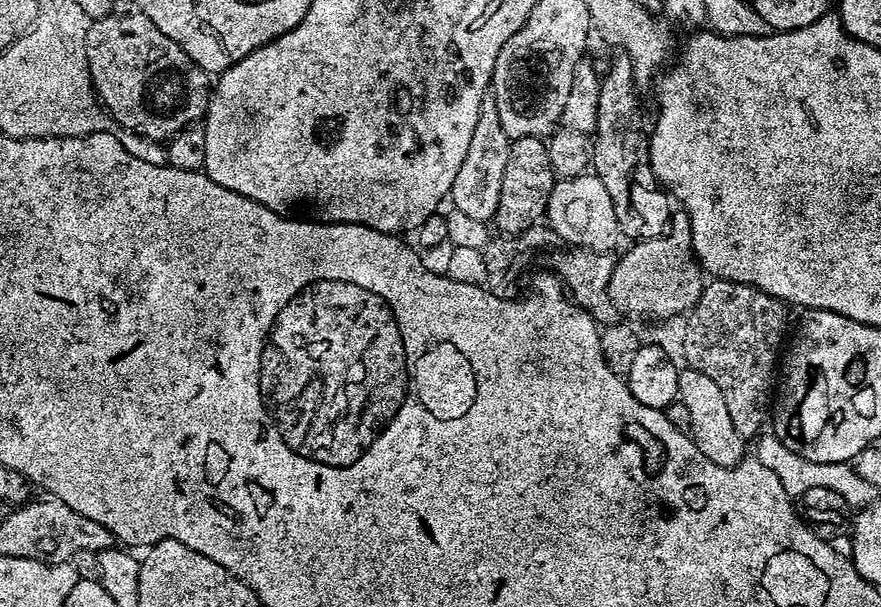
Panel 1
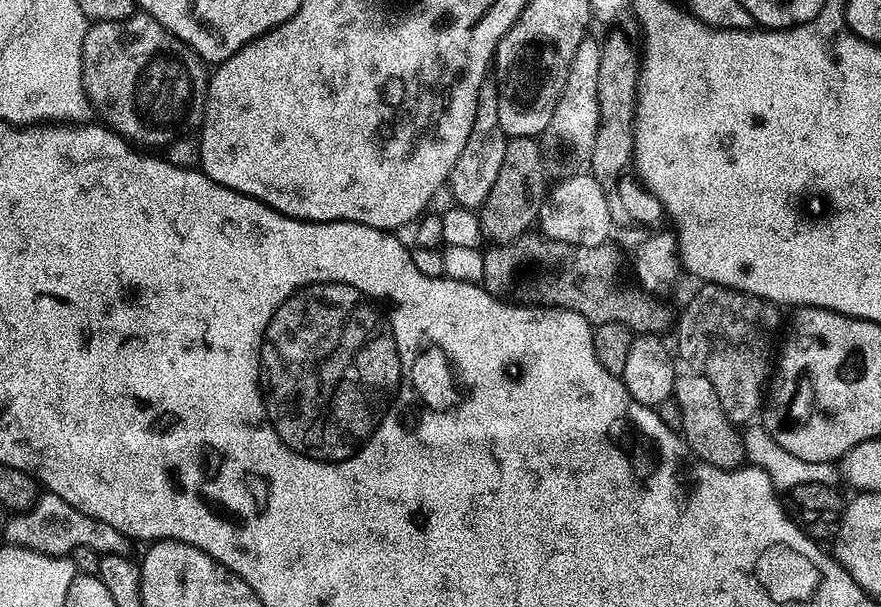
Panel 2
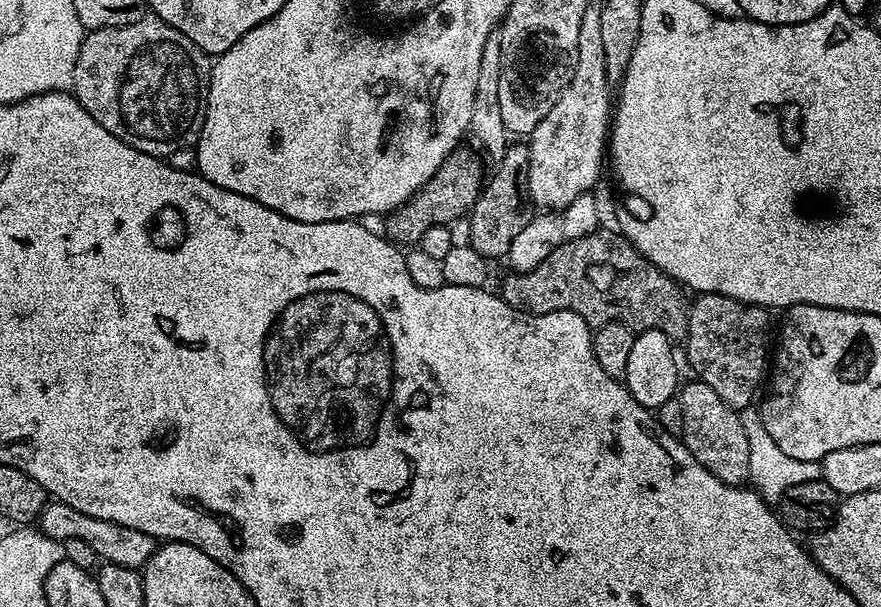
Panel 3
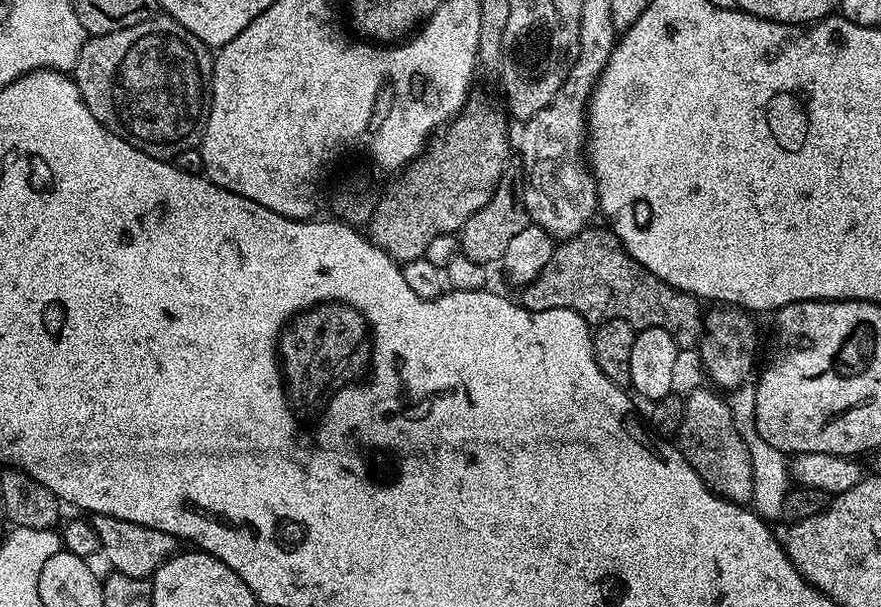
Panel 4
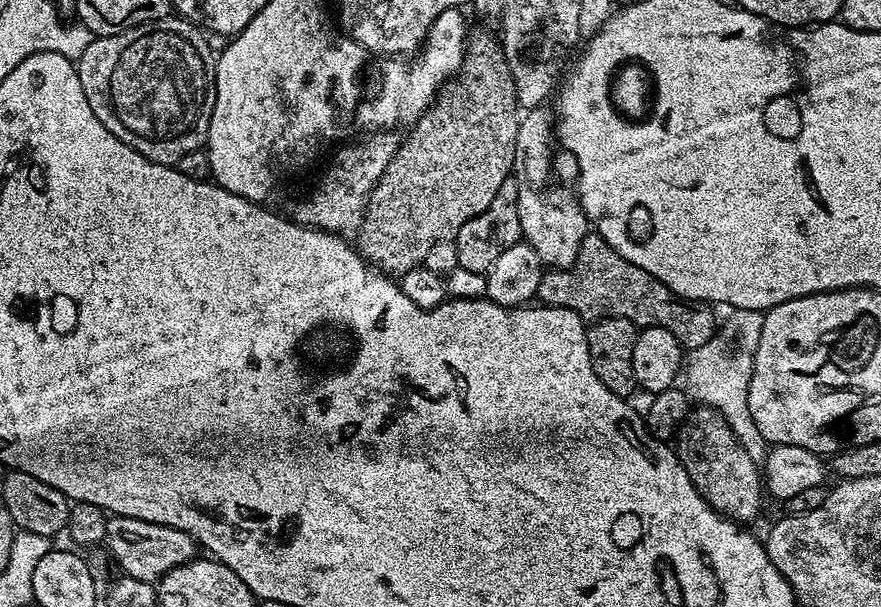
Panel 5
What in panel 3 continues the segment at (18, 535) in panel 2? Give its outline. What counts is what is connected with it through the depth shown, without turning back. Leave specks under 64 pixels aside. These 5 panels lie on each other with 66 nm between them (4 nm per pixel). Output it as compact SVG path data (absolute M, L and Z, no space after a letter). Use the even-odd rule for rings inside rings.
M49 502L44 507L44 513L40 515L38 521L38 528L50 538L61 542L79 538L82 542L94 546L101 561L137 570L143 569L158 547L156 537L142 534L142 530L134 530L130 526L118 526L118 522L99 520L90 514L82 514L82 510L74 510L70 505L59 502Z

